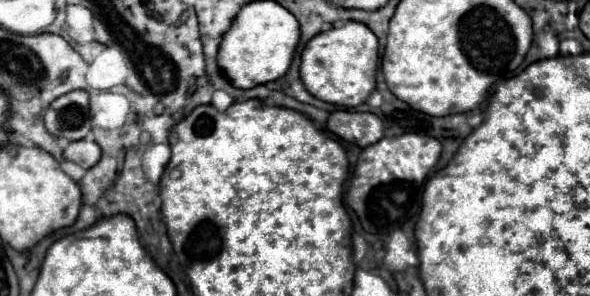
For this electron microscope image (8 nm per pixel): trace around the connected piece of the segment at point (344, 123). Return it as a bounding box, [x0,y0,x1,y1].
[328,110,384,148]

